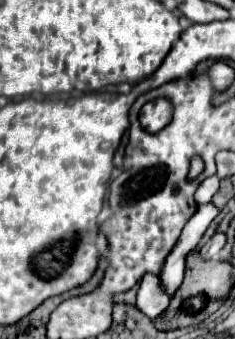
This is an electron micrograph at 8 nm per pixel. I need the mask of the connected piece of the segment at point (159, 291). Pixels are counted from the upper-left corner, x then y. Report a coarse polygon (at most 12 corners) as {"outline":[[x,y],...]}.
{"outline":[[145,274],[137,292],[137,308],[157,318],[167,296],[155,274]]}

